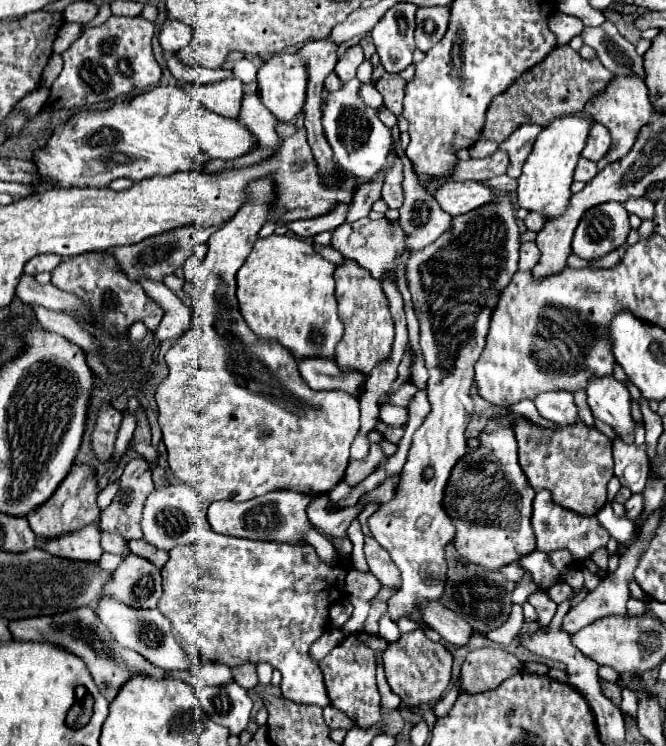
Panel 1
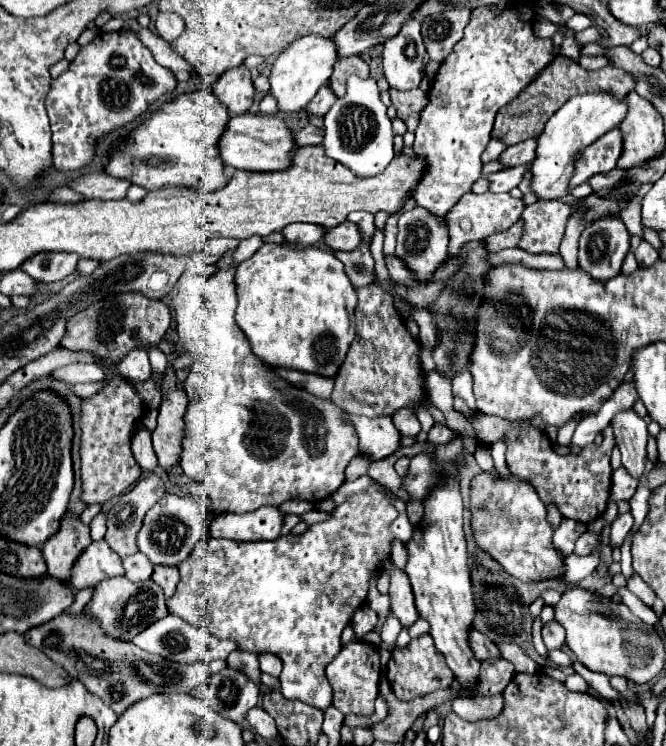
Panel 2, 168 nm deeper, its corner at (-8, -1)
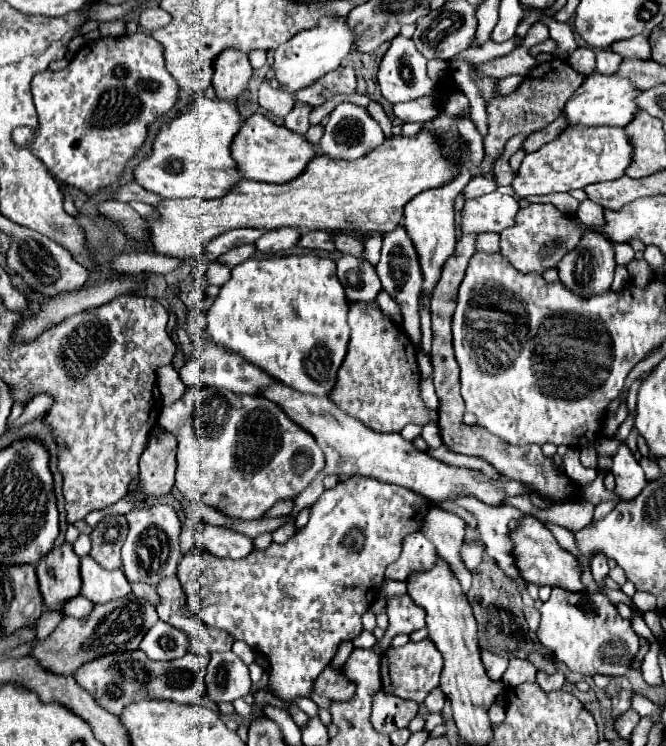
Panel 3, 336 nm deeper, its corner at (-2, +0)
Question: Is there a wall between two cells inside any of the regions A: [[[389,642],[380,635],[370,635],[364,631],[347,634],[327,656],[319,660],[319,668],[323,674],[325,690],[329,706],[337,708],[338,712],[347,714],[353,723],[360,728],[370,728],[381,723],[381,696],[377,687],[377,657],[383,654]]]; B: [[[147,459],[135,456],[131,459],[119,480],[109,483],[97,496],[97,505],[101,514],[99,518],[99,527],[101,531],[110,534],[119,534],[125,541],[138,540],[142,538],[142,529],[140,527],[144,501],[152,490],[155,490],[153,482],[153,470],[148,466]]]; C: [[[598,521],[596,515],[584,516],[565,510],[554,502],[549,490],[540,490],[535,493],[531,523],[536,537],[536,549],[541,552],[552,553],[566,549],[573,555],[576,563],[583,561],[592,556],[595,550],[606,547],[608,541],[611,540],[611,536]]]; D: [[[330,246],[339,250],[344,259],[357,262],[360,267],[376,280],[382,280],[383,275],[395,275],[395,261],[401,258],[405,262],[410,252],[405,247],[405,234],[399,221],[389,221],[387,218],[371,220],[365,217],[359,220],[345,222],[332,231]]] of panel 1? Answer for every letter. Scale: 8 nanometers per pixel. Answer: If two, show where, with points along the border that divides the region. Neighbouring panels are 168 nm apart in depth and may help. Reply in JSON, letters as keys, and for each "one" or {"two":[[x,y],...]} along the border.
{"A":"one","B":{"two":[[119,480],[117,490],[111,501],[101,511]]},"C":"one","D":"one"}

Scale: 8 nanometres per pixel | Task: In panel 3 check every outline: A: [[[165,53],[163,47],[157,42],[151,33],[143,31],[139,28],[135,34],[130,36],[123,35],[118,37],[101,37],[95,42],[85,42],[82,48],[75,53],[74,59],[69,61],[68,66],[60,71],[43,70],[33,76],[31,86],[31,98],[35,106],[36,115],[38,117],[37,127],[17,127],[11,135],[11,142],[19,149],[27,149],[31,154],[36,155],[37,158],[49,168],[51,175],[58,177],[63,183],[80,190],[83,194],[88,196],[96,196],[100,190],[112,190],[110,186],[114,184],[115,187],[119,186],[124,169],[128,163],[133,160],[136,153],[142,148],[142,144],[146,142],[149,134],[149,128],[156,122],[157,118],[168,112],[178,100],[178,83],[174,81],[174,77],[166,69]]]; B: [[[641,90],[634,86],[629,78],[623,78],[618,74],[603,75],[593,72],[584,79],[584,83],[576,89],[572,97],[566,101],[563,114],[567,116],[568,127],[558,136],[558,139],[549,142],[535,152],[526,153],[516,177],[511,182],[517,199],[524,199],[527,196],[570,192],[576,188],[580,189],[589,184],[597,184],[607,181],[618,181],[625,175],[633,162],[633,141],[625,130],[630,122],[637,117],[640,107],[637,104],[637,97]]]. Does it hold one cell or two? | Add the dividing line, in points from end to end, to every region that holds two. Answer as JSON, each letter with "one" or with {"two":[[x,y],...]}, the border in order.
{"A":"one","B":{"two":[[569,125],[611,125],[624,128]]}}

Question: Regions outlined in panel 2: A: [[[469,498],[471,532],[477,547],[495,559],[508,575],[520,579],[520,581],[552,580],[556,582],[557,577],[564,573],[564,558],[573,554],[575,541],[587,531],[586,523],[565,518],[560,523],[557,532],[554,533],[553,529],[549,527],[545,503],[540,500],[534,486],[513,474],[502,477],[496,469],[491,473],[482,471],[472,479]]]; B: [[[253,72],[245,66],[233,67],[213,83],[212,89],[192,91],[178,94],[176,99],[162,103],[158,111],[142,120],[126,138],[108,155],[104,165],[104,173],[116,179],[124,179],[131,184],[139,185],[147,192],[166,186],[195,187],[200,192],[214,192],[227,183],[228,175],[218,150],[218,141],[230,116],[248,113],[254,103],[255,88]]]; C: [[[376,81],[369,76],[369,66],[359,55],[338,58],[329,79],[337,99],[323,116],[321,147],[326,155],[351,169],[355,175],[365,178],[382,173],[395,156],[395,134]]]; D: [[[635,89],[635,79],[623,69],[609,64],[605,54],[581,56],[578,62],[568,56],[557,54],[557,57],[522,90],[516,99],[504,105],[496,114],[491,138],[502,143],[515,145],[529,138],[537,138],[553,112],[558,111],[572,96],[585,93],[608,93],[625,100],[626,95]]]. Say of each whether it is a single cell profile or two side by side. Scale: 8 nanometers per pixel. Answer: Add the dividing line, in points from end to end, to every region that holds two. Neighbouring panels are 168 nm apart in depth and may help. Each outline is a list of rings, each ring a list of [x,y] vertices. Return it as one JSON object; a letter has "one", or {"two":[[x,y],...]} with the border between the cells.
{"A":{"two":[[555,533],[555,549],[563,558]]},"B":{"two":[[212,89],[212,93],[231,115]]},"C":{"two":[[368,76],[362,78],[351,74],[346,79],[346,90],[337,98]]},"D":{"two":[[577,63],[583,68],[588,69],[596,69],[609,64]]}}

